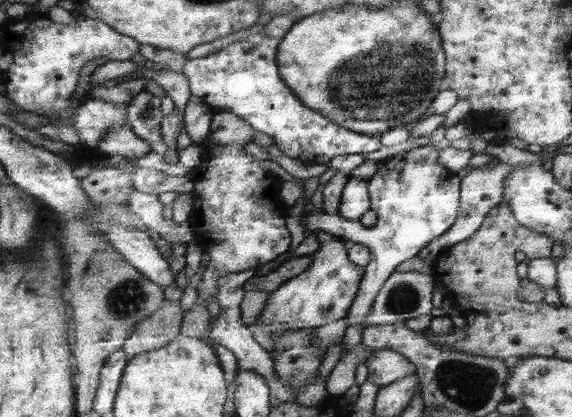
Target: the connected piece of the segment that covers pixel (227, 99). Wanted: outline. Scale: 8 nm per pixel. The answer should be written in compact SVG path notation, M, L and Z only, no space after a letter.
M263 32L250 34L243 40L227 44L211 54L189 59L182 73L189 79L191 95L198 95L199 99L204 99L212 110L227 110L237 114L255 131L267 134L287 157L299 159L304 164L327 164L329 159L336 155L357 155L375 151L381 145L379 135L369 136L343 129L342 126L303 105L298 97L290 92L285 82L282 81L281 74L278 73L277 47L279 40L267 37Z

